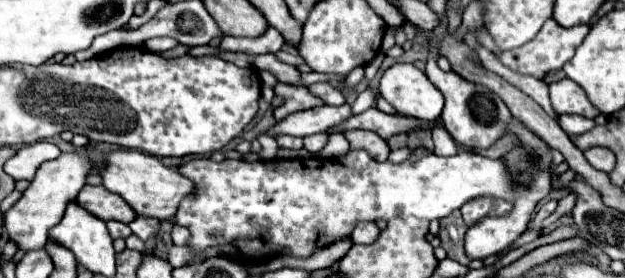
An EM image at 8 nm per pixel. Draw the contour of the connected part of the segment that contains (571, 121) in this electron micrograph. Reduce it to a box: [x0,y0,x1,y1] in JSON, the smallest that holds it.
[559,115,595,135]

